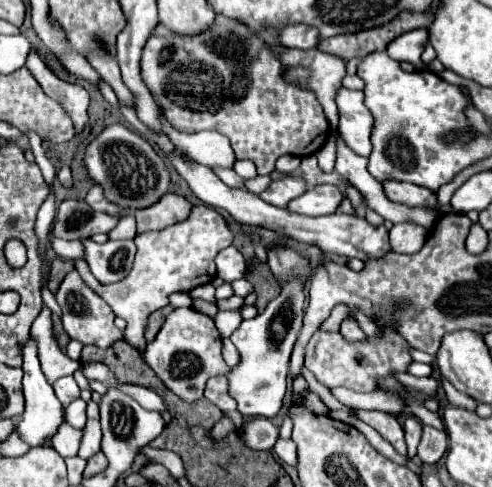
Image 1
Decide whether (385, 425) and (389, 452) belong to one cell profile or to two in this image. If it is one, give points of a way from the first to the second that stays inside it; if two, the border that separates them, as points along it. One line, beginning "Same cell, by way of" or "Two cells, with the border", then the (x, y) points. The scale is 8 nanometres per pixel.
Two cells, with the border (358, 417), (365, 424), (369, 424), (369, 426), (377, 430), (395, 448), (397, 454), (407, 456)

